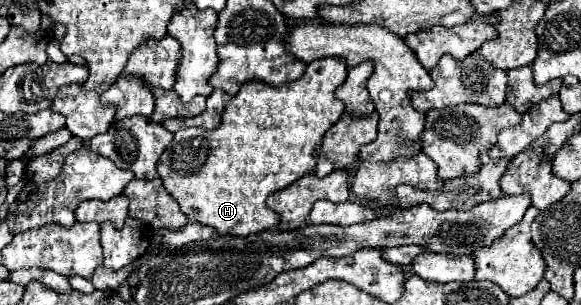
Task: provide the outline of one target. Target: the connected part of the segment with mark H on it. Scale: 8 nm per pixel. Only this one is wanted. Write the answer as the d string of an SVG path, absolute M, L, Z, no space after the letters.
M317 59L309 63L301 79L287 85L271 87L259 81L243 83L239 93L227 103L219 129L177 131L157 163L157 173L187 219L209 225L219 235L233 237L247 237L275 227L279 223L279 215L267 207L265 199L315 169L325 131L335 125L345 111L343 105L337 105L335 97L335 89L345 81L345 77L347 67L341 59Z

